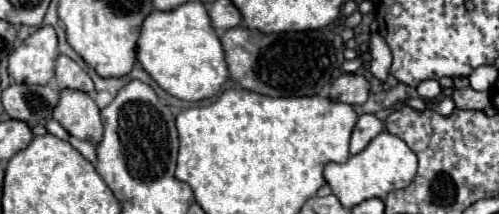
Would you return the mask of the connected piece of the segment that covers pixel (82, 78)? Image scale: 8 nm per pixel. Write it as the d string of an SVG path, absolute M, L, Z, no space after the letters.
M58 56L56 58L56 82L60 88L74 88L86 92L95 101L95 85L89 74L82 70L72 58Z

